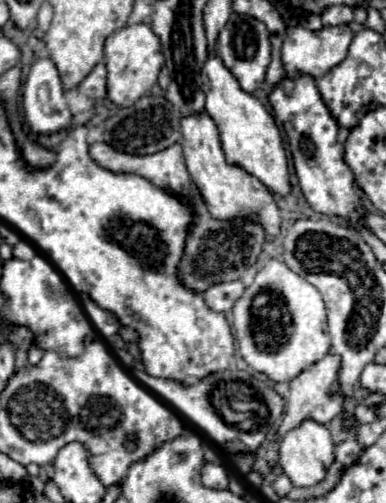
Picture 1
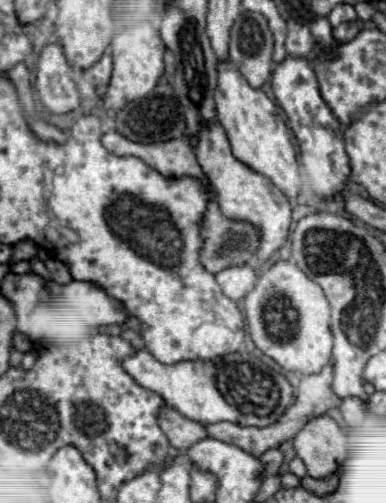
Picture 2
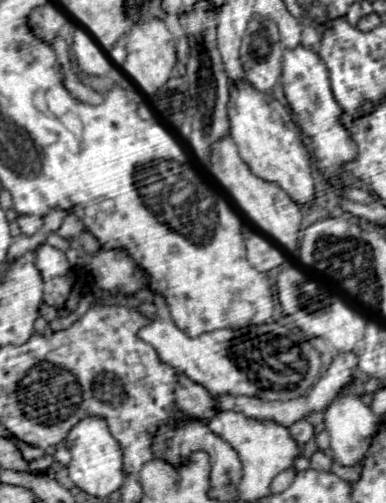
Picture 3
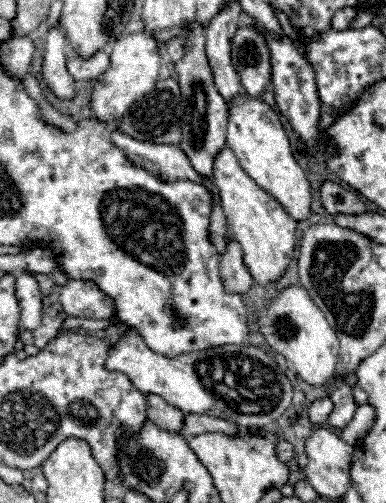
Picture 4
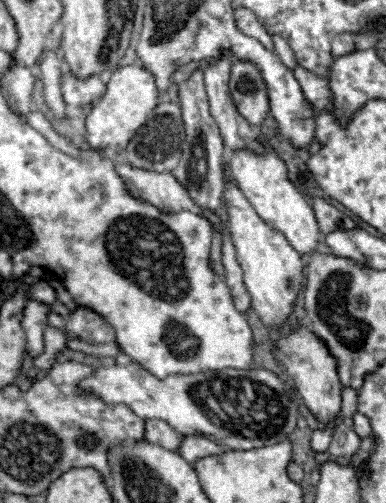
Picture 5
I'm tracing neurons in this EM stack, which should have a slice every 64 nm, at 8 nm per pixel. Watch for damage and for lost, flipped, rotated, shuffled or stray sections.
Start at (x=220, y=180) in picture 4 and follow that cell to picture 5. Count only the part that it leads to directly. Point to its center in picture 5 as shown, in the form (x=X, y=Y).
(x=272, y=266)

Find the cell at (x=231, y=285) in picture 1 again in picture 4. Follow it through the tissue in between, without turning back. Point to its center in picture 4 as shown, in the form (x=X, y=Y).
(x=235, y=278)

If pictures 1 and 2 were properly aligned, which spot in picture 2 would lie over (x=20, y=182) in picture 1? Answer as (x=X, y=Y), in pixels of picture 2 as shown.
(x=31, y=169)

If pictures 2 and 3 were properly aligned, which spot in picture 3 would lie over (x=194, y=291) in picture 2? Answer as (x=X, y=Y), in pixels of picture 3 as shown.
(x=222, y=264)

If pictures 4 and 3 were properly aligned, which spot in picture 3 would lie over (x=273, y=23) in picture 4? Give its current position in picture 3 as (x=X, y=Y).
(x=286, y=21)

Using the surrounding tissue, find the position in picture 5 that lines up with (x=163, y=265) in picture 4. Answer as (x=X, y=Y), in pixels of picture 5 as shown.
(x=166, y=292)

